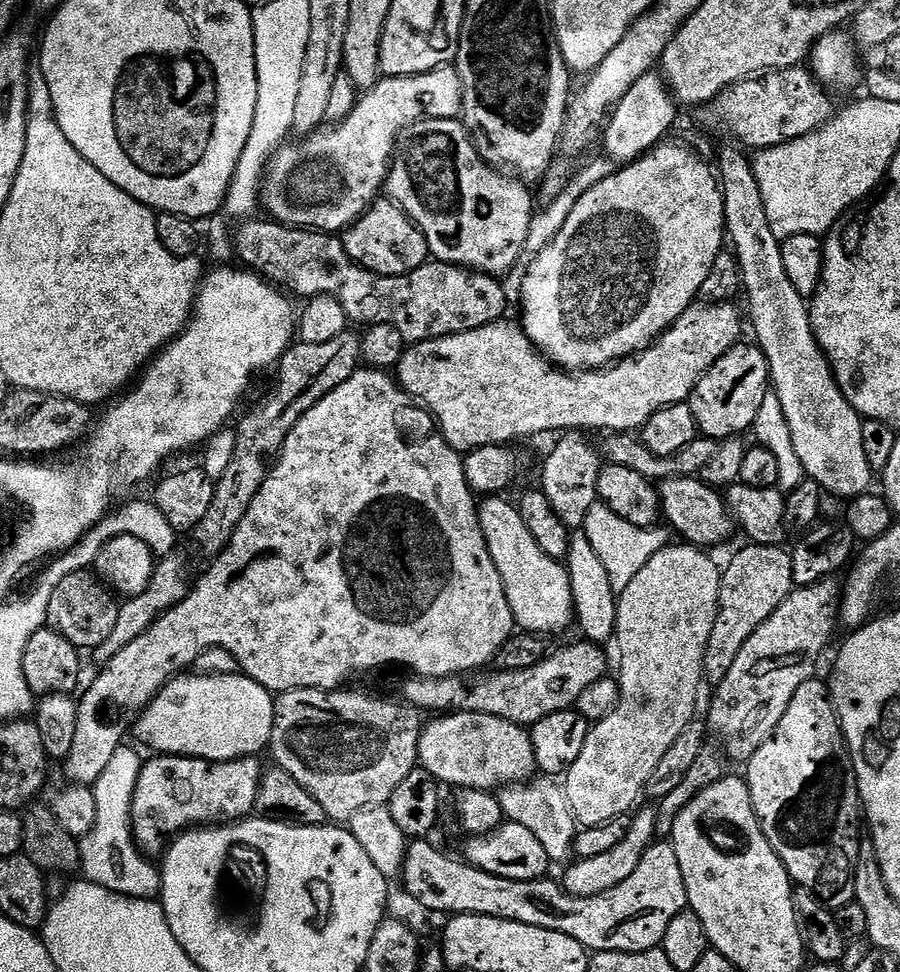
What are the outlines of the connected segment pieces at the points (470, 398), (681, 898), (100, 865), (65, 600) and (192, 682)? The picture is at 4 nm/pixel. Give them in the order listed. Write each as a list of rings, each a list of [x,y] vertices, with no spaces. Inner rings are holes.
[[[697,302],[668,327],[655,344],[599,370],[580,370],[573,374],[551,363],[532,345],[531,338],[519,323],[511,324],[511,319],[505,318],[478,330],[405,347],[404,356],[396,363],[394,376],[413,400],[422,402],[432,413],[445,442],[461,454],[491,444],[508,446],[513,443],[511,440],[536,436],[539,432],[560,434],[565,430],[605,428],[603,431],[608,434],[632,434],[643,429],[644,423],[658,414],[658,410],[671,404],[685,403],[696,389],[696,383],[712,369],[714,362],[718,362],[718,358],[727,354],[735,344],[741,343],[740,312],[736,306],[732,302]]]
[[[431,839],[414,840],[409,843],[404,855],[402,881],[404,888],[428,912],[448,912],[465,916],[485,916],[486,918],[502,918],[514,922],[526,922],[526,926],[542,926],[546,930],[558,930],[558,934],[566,934],[587,948],[589,953],[597,952],[645,952],[663,945],[666,926],[670,926],[674,914],[688,908],[686,882],[682,878],[682,866],[678,866],[678,854],[674,854],[671,843],[653,842],[642,854],[642,862],[614,890],[606,894],[594,894],[594,898],[578,898],[564,889],[563,883],[542,880],[515,880],[514,878],[498,878],[498,874],[486,874],[486,870],[476,868],[463,859],[455,860],[447,856],[440,848],[432,845]]]
[[[122,746],[114,754],[114,758],[110,758],[106,770],[102,770],[102,778],[98,778],[98,782],[91,785],[94,810],[98,815],[94,818],[94,830],[79,837],[79,871],[83,879],[91,884],[102,886],[120,896],[151,900],[160,894],[160,868],[152,865],[155,863],[141,852],[132,833],[134,790],[138,786],[142,756],[128,747]]]
[[[91,571],[70,574],[62,578],[58,590],[54,590],[54,598],[50,598],[47,627],[62,634],[62,638],[69,640],[75,648],[87,650],[105,647],[110,634],[114,634],[120,605],[121,601],[112,589],[101,581],[99,575]]]
[[[231,672],[225,676],[207,674],[173,676],[147,708],[140,713],[134,725],[134,736],[156,754],[165,756],[193,756],[199,760],[237,760],[246,754],[259,753],[260,744],[269,743],[274,730],[276,702],[273,693],[248,676]]]

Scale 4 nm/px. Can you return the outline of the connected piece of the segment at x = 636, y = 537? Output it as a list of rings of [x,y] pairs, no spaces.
[[[603,502],[590,506],[590,514],[586,514],[583,530],[586,537],[589,538],[590,544],[594,546],[595,553],[602,558],[602,563],[606,566],[606,571],[610,576],[610,585],[617,594],[624,592],[626,586],[630,586],[630,582],[634,582],[634,574],[638,574],[638,570],[642,570],[642,566],[646,566],[646,562],[650,562],[650,558],[654,558],[654,554],[669,547],[669,529],[660,527],[634,526],[630,522],[626,522],[626,518],[618,518],[618,514],[614,514],[614,510],[610,510]]]

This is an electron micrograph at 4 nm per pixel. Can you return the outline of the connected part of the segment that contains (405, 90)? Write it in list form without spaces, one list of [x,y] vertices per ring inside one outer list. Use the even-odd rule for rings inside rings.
[[[452,66],[435,68],[417,76],[384,76],[357,99],[354,110],[346,119],[335,126],[319,128],[317,132],[311,132],[303,139],[296,138],[283,144],[272,156],[268,173],[264,175],[262,189],[262,204],[265,209],[268,207],[267,215],[277,224],[286,224],[289,228],[343,233],[355,220],[359,220],[385,191],[388,170],[392,167],[392,157],[396,154],[402,133],[425,118],[457,119],[464,107],[463,93],[462,82]]]

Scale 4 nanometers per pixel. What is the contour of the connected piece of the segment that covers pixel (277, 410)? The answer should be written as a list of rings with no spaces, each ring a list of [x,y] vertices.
[[[349,330],[338,334],[331,342],[317,344],[293,343],[280,359],[276,376],[276,385],[272,393],[260,404],[257,412],[248,412],[239,417],[240,425],[234,428],[236,445],[234,458],[230,458],[230,466],[225,473],[215,481],[214,502],[210,502],[210,510],[202,522],[190,533],[190,540],[196,543],[196,548],[207,558],[215,558],[227,548],[232,540],[234,530],[246,518],[246,510],[250,510],[250,502],[262,490],[262,482],[266,482],[270,465],[280,454],[280,448],[286,442],[290,430],[298,426],[302,414],[310,410],[330,390],[342,386],[346,378],[350,378],[361,367],[360,336]]]

